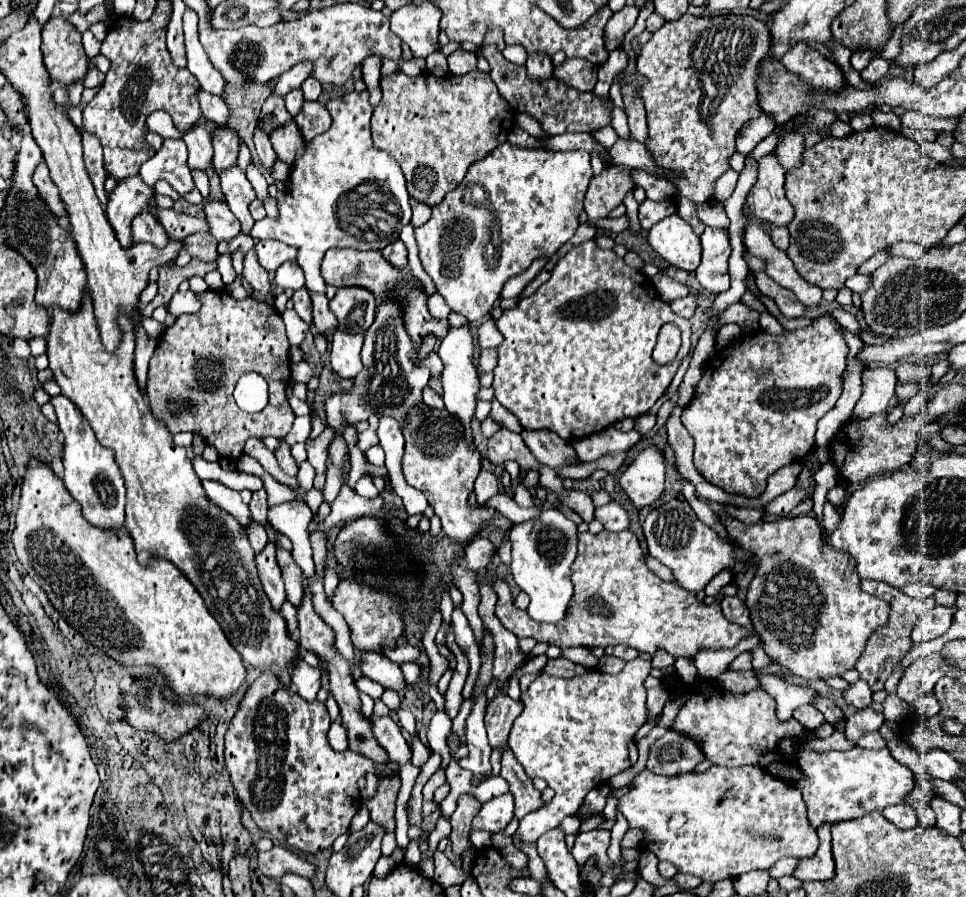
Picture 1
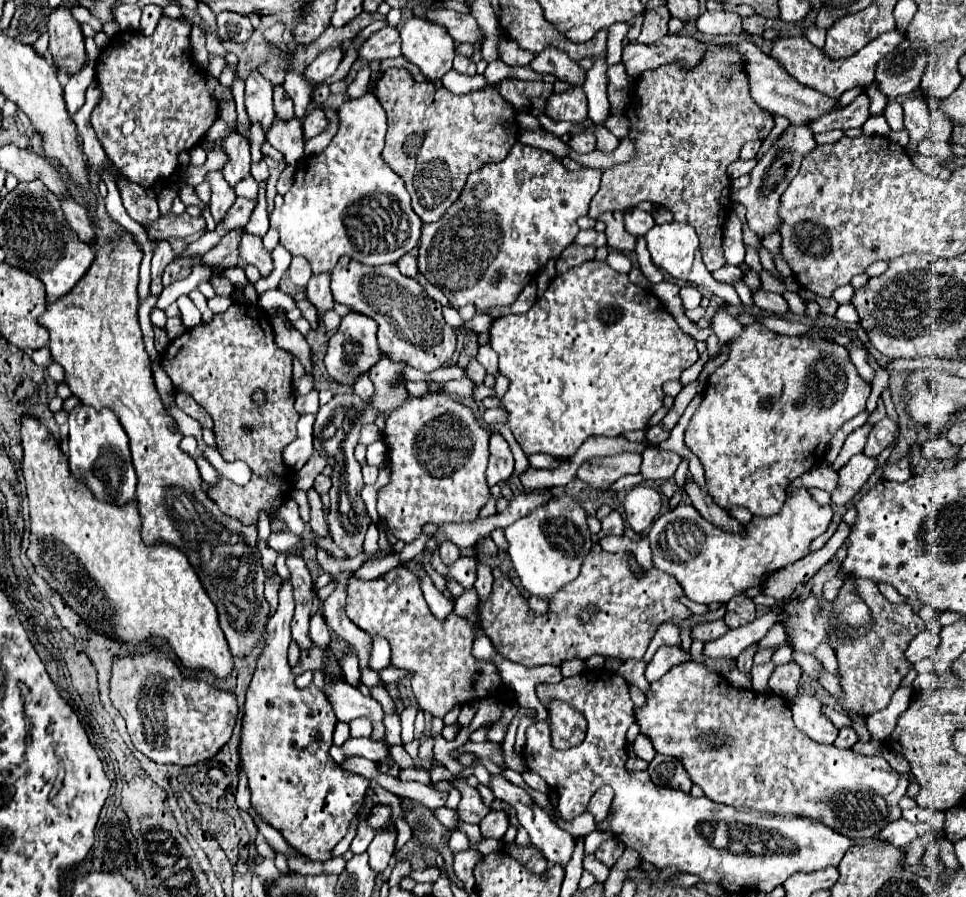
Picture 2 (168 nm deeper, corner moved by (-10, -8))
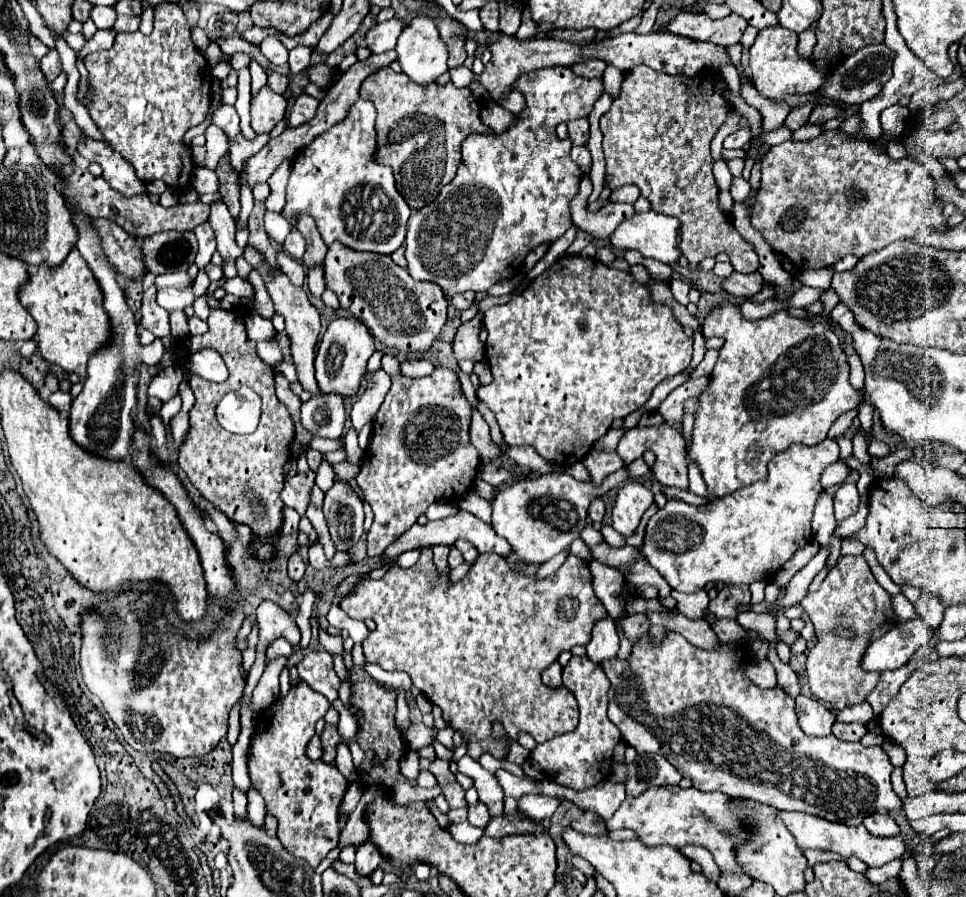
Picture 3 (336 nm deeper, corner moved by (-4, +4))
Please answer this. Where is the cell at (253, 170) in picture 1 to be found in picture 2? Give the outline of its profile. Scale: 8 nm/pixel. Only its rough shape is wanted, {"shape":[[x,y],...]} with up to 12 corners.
{"shape":[[259,123],[251,125],[250,151],[252,162],[262,158],[265,132]]}

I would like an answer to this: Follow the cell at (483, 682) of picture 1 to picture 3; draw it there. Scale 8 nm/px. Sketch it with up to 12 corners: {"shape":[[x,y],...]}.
{"shape":[[524,795],[518,811],[540,823],[558,809],[558,797]]}

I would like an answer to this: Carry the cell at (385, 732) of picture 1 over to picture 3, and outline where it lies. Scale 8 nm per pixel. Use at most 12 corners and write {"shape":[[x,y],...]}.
{"shape":[[310,651],[296,665],[300,679],[326,699],[338,697],[332,655]]}

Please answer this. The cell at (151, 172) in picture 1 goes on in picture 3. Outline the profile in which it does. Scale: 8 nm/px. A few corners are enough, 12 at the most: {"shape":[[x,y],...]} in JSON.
{"shape":[[196,169],[192,187],[204,193],[218,191],[218,175]]}

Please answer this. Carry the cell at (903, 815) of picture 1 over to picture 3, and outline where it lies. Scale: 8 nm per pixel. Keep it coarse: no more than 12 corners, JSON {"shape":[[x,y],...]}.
{"shape":[[888,813],[868,815],[862,825],[878,837],[900,833]]}

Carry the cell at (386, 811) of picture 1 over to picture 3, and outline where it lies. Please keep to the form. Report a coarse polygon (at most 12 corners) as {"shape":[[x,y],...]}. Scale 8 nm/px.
{"shape":[[372,843],[356,851],[356,873],[368,877],[382,861]]}

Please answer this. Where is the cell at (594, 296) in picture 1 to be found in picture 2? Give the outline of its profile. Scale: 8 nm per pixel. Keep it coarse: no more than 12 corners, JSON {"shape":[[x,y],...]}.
{"shape":[[606,261],[492,323],[526,455],[646,429],[698,361]]}

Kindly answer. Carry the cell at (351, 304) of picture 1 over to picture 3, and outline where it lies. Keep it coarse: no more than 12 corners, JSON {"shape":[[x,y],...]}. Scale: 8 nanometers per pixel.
{"shape":[[334,319],[316,351],[322,393],[354,397],[376,351],[356,319]]}

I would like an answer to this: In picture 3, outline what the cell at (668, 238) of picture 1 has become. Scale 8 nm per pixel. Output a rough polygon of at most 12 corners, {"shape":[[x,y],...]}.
{"shape":[[632,215],[610,235],[612,249],[636,249],[674,265],[680,221]]}

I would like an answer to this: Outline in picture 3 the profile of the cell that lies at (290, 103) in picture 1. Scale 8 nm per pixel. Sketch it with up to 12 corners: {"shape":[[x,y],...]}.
{"shape":[[276,37],[260,43],[260,53],[276,65],[288,65],[288,49]]}

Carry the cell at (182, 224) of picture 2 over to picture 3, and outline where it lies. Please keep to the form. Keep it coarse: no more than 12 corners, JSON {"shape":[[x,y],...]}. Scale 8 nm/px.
{"shape":[[74,165],[68,193],[86,215],[116,221],[144,239],[194,231],[208,221],[202,201],[170,209],[148,195],[124,197]]}

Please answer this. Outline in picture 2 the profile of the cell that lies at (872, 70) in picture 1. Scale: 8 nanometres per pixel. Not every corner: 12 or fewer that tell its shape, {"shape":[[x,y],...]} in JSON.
{"shape":[[862,93],[848,107],[826,113],[810,129],[826,133],[862,127],[870,97]]}

